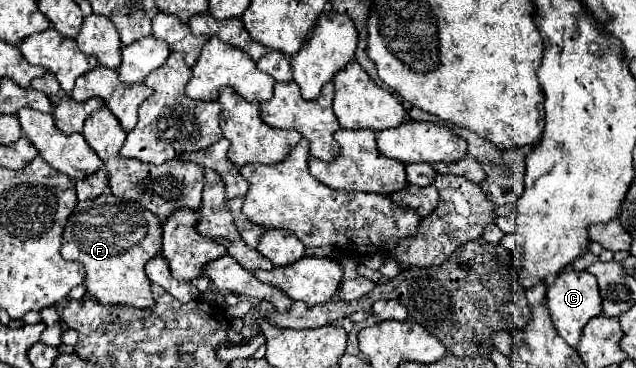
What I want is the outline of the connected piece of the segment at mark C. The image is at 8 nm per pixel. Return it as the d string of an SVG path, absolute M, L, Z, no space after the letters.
M565 269L565 273L559 273L555 283L547 291L547 309L551 313L551 319L553 319L557 333L571 347L575 347L581 337L581 329L587 325L587 321L601 313L601 295L599 295L597 279L587 271Z

